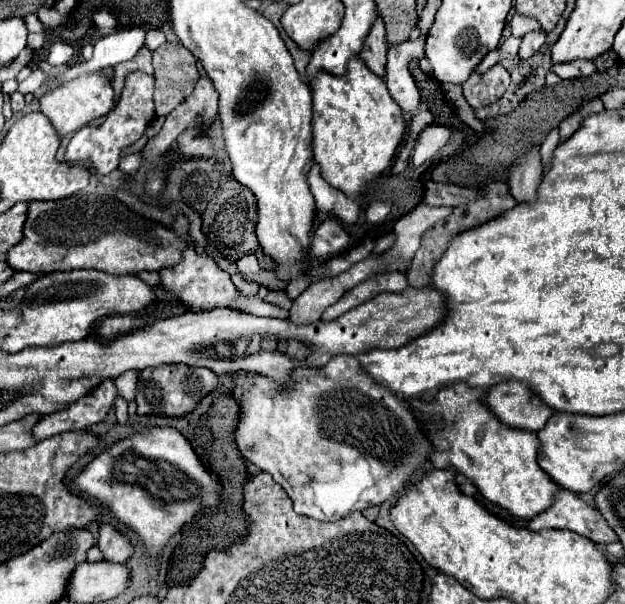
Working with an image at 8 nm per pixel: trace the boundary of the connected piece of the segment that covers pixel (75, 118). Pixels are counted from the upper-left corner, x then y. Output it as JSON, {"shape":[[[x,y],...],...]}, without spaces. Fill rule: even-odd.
{"shape":[[[103,72],[81,74],[75,80],[65,82],[63,86],[59,86],[57,90],[45,94],[39,100],[41,112],[51,120],[51,124],[57,128],[57,132],[61,136],[71,136],[79,128],[89,124],[91,120],[107,116],[107,112],[113,110],[113,104],[115,104],[115,92],[113,92],[113,86],[111,86],[111,78],[105,76]]]}

